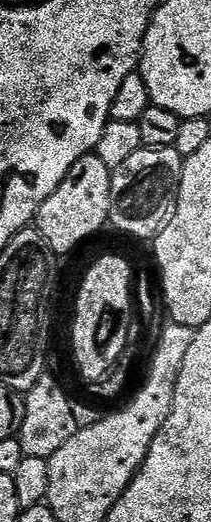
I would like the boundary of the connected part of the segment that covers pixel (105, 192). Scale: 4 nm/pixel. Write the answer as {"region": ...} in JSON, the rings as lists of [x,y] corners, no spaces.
{"region":[[[95,154],[79,158],[79,162],[71,166],[67,178],[59,182],[55,194],[51,194],[51,198],[47,198],[43,206],[39,206],[35,221],[36,231],[44,230],[45,236],[49,236],[50,244],[57,249],[72,248],[105,218],[109,195],[108,180],[112,177],[113,169],[107,166],[107,162],[103,162],[103,158]]]}

